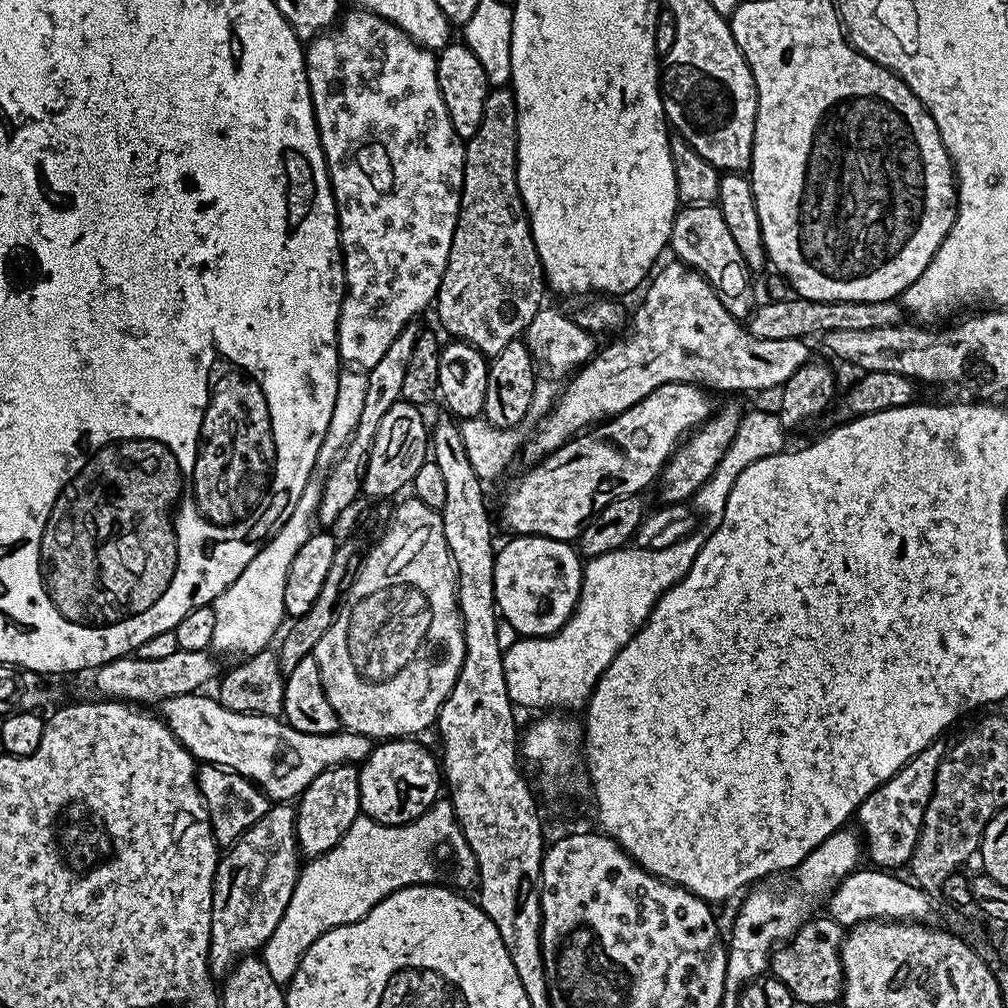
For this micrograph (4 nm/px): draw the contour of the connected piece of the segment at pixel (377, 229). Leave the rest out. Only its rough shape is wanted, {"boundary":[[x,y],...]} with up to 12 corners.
{"boundary":[[345,11],[304,65],[340,223],[336,345],[435,301],[464,144],[435,51]]}

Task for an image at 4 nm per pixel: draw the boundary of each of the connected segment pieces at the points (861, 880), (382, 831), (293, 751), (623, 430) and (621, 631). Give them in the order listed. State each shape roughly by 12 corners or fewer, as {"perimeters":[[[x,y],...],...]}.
{"perimeters":[[[861,866],[826,912],[841,926],[924,922],[933,897],[911,879]],[[447,798],[409,824],[363,814],[301,867],[265,942],[270,978],[292,981],[322,934],[382,898],[476,859]],[[215,695],[159,701],[193,760],[295,801],[318,774],[359,765],[357,732],[302,734]],[[663,384],[549,452],[504,496],[517,536],[575,541],[643,493],[714,411]],[[747,411],[665,548],[583,565],[572,617],[503,649],[517,709],[583,705],[606,666],[694,566],[738,475],[783,451],[775,411]]]}

